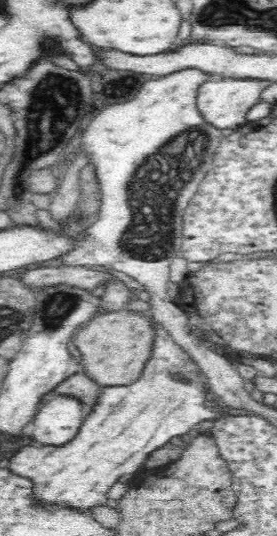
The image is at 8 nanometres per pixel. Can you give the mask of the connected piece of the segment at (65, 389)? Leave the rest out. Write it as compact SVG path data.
M77 372L65 379L54 391L45 395L43 402L51 400L55 396L72 397L82 405L85 414L87 414L95 407L100 389L100 386L87 379L82 372Z

